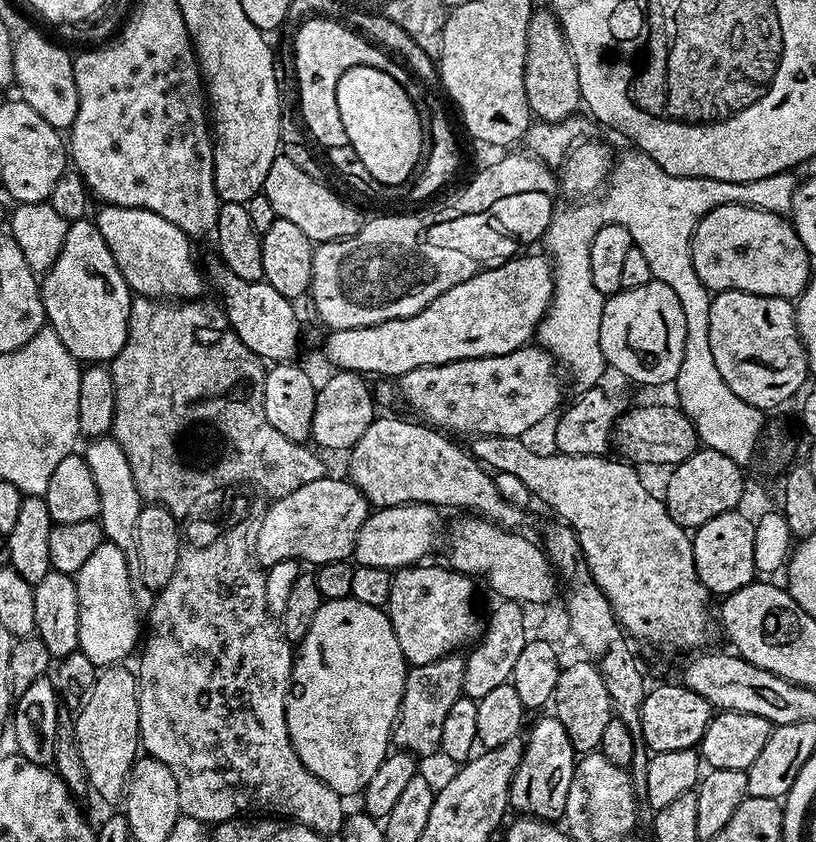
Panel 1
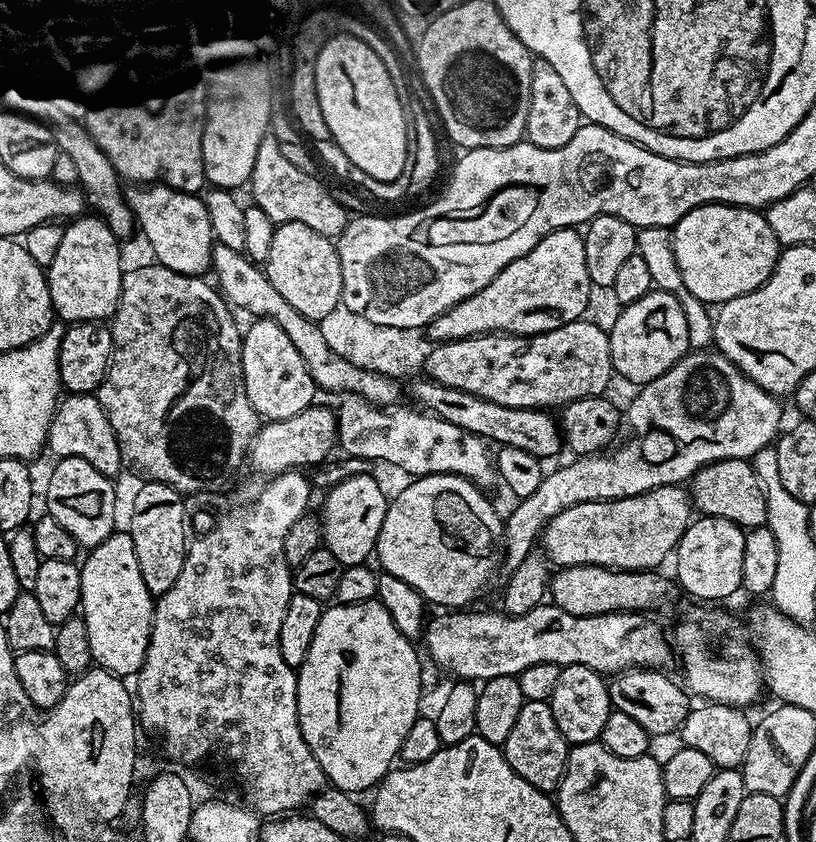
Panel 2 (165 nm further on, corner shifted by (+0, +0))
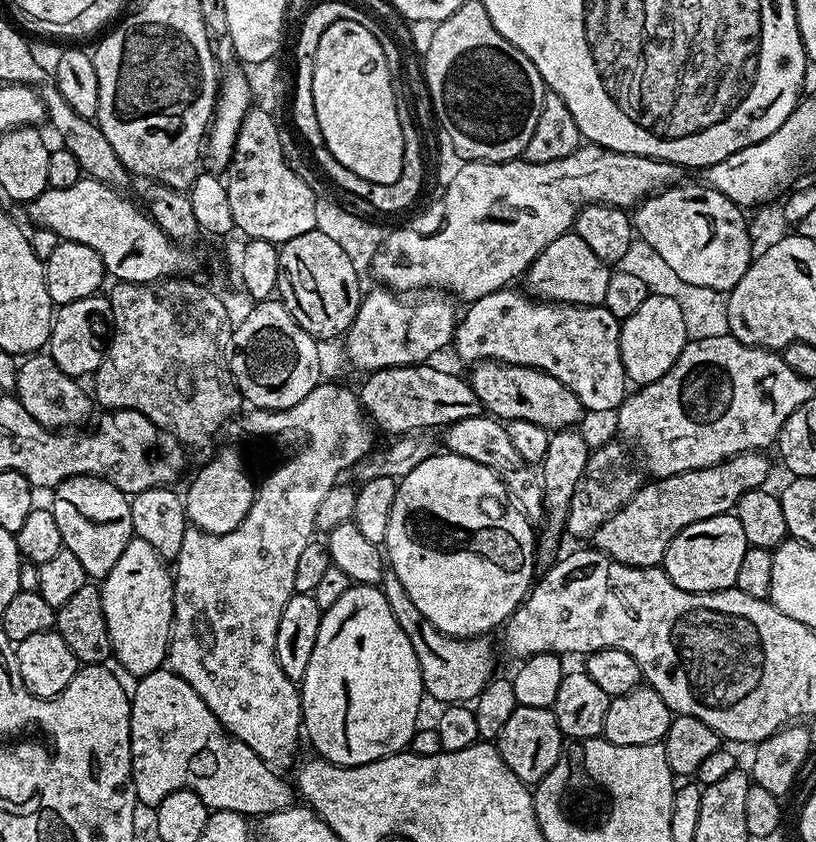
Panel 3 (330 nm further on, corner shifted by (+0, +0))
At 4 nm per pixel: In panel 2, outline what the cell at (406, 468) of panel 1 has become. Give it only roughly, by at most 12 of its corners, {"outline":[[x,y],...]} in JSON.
{"outline":[[663,484],[544,527],[553,565],[656,570],[694,519]]}

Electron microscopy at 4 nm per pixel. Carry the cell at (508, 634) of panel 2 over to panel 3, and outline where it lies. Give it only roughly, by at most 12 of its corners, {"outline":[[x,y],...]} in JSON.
{"outline":[[391,570],[384,597],[425,693],[468,704],[493,679],[491,639],[447,636]]}

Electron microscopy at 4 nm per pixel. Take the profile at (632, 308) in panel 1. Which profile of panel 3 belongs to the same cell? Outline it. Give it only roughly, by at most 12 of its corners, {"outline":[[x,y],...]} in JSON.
{"outline":[[649,294],[620,326],[625,377],[658,382],[688,341],[681,307]]}

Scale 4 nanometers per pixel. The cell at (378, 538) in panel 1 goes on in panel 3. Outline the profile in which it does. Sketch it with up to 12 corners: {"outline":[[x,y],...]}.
{"outline":[[434,454],[400,477],[382,548],[447,636],[532,588],[538,536],[500,477]]}

